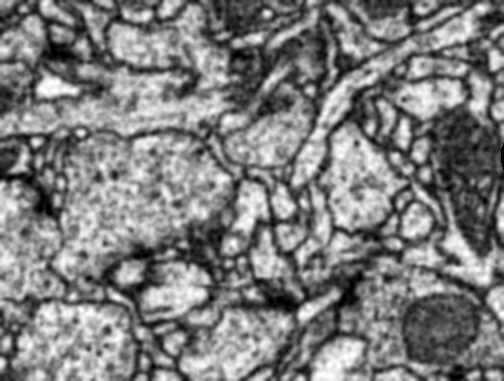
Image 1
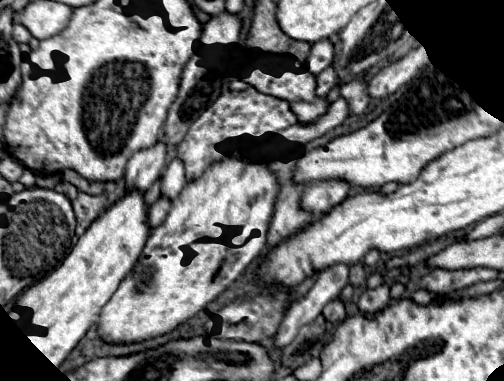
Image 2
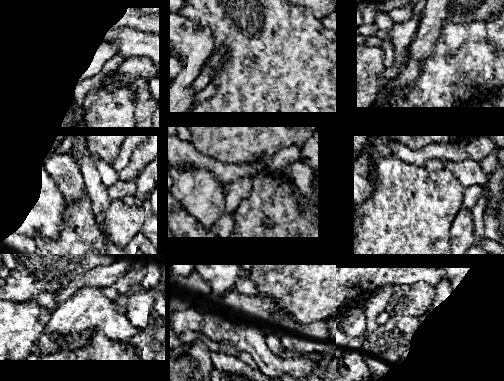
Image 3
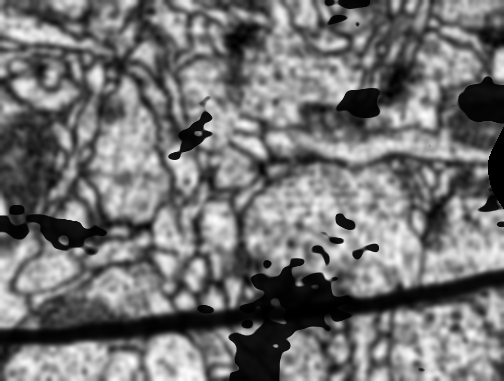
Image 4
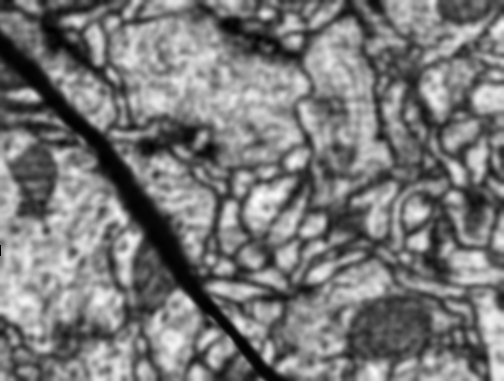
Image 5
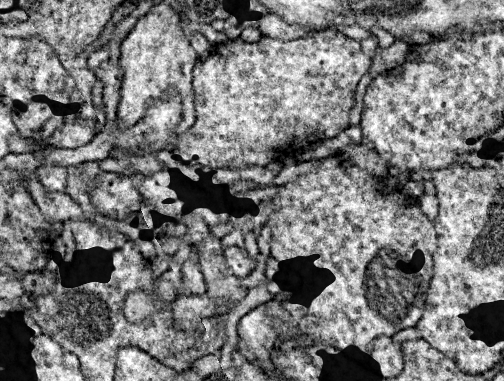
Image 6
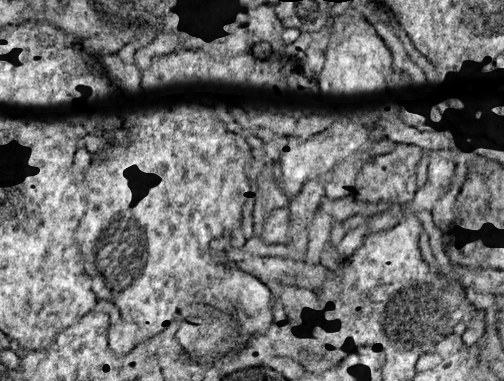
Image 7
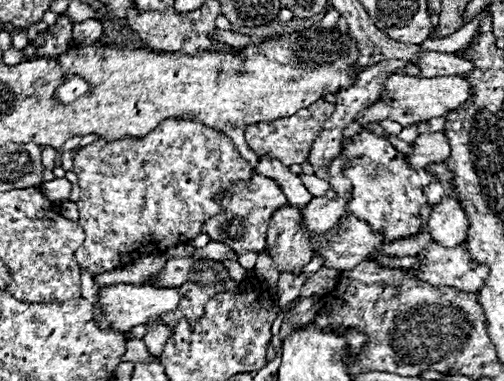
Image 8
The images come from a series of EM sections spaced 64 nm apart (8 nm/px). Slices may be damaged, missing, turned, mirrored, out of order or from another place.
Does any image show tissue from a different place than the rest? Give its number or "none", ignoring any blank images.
2

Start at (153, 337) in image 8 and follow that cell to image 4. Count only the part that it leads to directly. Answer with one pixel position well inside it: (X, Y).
(338, 350)

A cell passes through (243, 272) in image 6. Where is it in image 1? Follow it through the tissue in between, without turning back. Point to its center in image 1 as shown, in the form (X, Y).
(288, 236)

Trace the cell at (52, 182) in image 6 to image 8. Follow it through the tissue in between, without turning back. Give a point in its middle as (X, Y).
(449, 226)

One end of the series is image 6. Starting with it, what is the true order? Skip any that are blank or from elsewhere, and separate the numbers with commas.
6, 7, 5, 3, 4, 1, 8

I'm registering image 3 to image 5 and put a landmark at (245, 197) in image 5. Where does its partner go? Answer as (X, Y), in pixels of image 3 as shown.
(216, 188)

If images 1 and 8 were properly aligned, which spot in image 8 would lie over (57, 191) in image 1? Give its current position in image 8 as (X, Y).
(72, 193)

